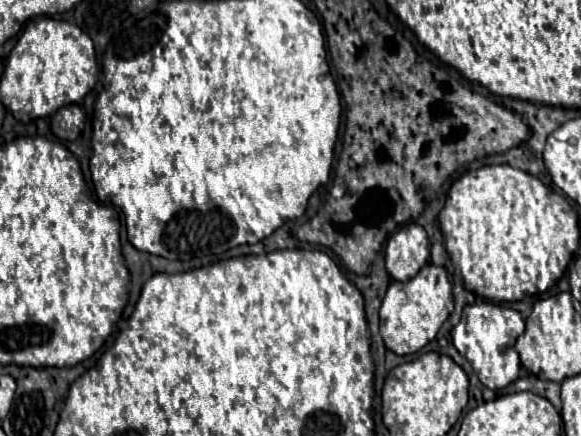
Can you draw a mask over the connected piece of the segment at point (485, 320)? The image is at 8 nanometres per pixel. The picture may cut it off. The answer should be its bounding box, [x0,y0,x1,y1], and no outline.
[452,301,524,389]

